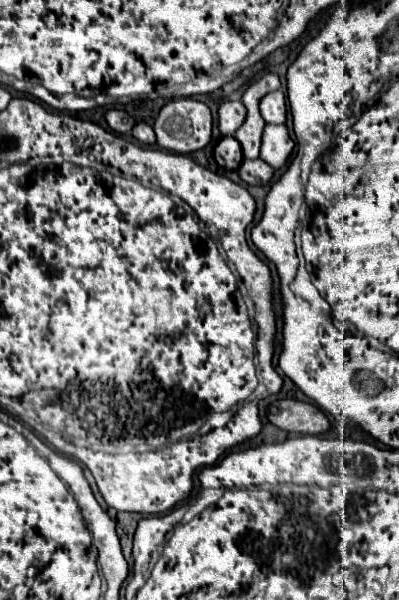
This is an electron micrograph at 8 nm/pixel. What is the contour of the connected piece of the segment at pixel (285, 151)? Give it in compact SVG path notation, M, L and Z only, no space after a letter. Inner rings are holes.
M265 126L263 130L263 144L261 144L261 158L271 164L273 168L281 168L287 158L291 156L295 142L289 138L285 126Z

